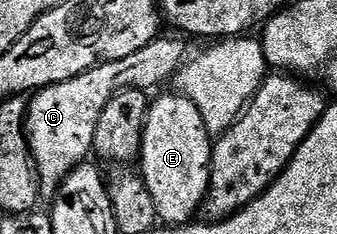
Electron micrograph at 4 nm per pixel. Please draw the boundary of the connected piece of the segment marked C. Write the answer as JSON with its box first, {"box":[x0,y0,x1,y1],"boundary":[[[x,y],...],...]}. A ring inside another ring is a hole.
{"box":[24,37,190,196],"boundary":[[[161,37],[131,57],[103,63],[70,81],[44,87],[28,99],[28,117],[24,120],[24,131],[28,135],[32,159],[36,162],[40,189],[45,196],[55,196],[66,176],[93,154],[94,133],[98,129],[102,109],[106,109],[106,105],[119,91],[153,89],[152,87],[160,87],[167,79],[169,82],[175,76],[190,55],[190,50],[183,43],[185,40],[180,39]]]}

